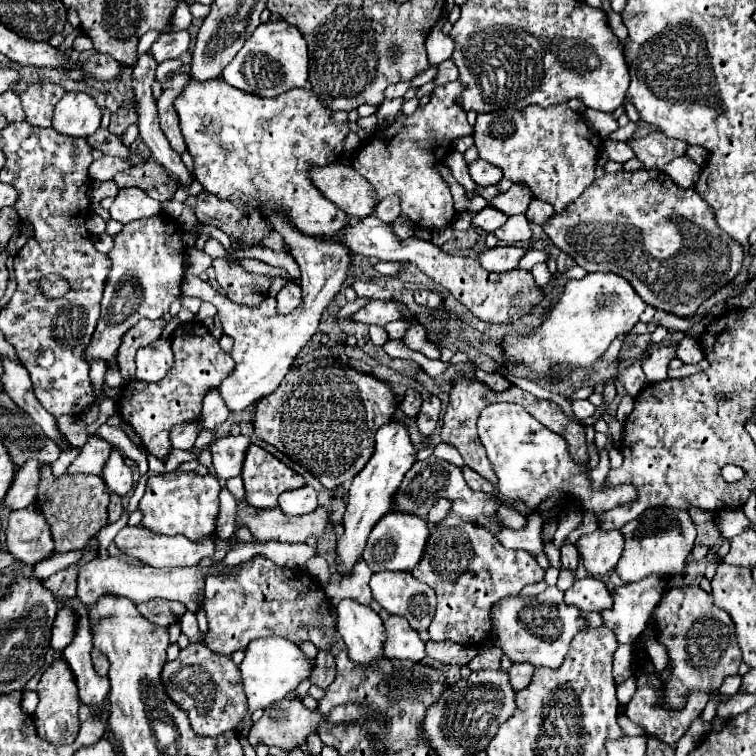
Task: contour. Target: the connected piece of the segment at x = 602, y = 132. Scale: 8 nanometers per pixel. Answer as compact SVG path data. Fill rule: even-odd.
M586 108L584 110L584 118L586 118L590 130L596 132L598 136L602 136L602 138L606 138L608 134L612 134L612 132L618 129L618 122L610 113L598 112L598 110Z

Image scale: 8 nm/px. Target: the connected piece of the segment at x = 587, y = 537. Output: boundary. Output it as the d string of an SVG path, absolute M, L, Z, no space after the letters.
M596 528L592 534L584 534L576 542L582 562L592 576L602 576L610 572L622 554L622 546L624 536L620 530L602 528Z

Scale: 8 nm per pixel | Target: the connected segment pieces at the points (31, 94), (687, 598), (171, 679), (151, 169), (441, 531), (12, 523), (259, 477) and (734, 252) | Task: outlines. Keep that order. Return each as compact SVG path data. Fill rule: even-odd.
M28 84L24 92L20 92L22 108L26 112L26 122L32 126L50 126L52 124L52 110L56 102L66 94L66 90L60 84Z
M672 586L654 610L660 644L668 648L672 678L666 684L666 706L682 708L686 694L694 690L718 690L722 680L738 672L742 652L736 644L730 614L712 602L712 594L700 586Z
M204 642L190 644L180 650L176 660L168 660L160 674L166 696L184 712L188 712L190 726L198 736L220 736L236 728L248 714L248 702L238 678L238 666L222 654L214 654Z
M146 160L144 164L118 172L114 176L114 182L118 188L138 186L158 202L170 200L178 190L178 182L174 182L174 178L166 170L162 170L162 166L158 166L154 160Z
M446 520L432 526L426 550L424 550L420 562L416 564L416 568L412 570L412 574L420 582L428 584L438 596L438 608L436 608L434 620L428 628L430 640L434 640L434 642L452 640L452 642L468 644L468 646L478 646L490 638L490 606L494 602L498 602L500 598L504 598L508 594L518 594L526 584L544 580L544 568L540 568L536 558L530 556L526 550L504 548L496 536L482 530L474 522L460 522L456 526L450 526Z
M30 504L28 508L12 512L8 526L10 528L6 530L6 546L16 560L34 566L50 552L54 552L52 534L38 506Z
M256 444L246 450L242 480L246 486L246 502L258 508L274 508L282 492L306 484L300 474Z
M636 170L636 172L612 172L596 178L582 198L572 202L562 214L554 214L544 224L544 232L550 240L570 254L578 266L588 272L614 272L626 278L638 296L658 310L666 310L678 316L692 316L698 306L726 286L742 266L742 246L738 246L724 230L710 220L710 206L692 188L680 188L660 170Z

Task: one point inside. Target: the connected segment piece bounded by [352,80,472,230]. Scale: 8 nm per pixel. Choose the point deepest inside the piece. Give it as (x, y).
(400, 158)

